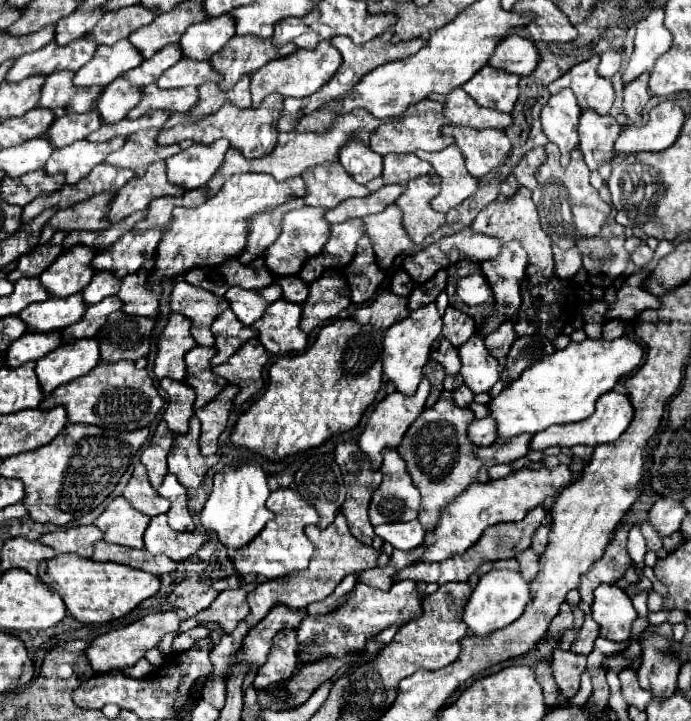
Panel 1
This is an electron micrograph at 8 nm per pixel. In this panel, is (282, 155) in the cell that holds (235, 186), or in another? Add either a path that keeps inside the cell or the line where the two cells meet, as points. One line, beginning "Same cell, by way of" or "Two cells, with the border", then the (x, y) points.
Two cells, with the border (211, 196), (214, 196), (222, 188), (222, 185), (234, 175), (265, 173), (271, 175), (276, 181), (281, 182), (302, 176)

